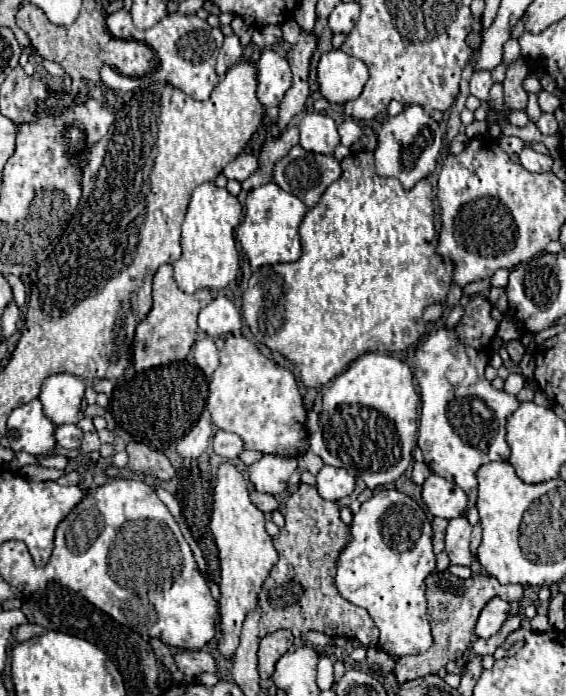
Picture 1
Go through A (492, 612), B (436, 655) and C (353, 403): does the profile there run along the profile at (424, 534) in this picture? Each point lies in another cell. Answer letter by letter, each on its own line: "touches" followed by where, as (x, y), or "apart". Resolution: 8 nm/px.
A: apart
B: touches (427, 618)
C: touches (381, 486)

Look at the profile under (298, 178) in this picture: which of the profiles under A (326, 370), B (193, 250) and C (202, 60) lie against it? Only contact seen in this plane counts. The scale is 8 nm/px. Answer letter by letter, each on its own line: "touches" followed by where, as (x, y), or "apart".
A: touches (329, 185)
B: apart
C: apart

